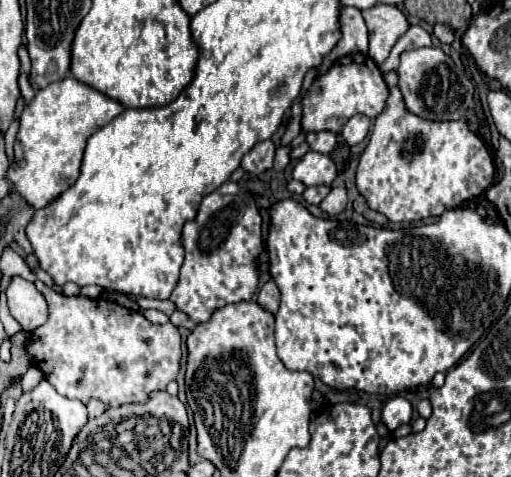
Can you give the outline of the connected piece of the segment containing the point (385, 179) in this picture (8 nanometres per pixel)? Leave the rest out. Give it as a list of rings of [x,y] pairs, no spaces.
[[[397,86],[389,88],[389,100],[373,124],[367,148],[357,166],[357,190],[365,196],[371,210],[385,214],[391,222],[418,222],[441,216],[445,210],[465,206],[477,200],[495,178],[495,164],[485,142],[475,136],[463,120],[433,122],[419,118],[403,106],[403,94]]]

